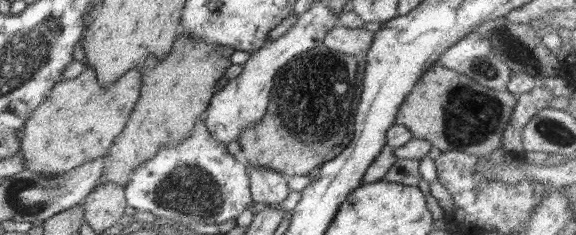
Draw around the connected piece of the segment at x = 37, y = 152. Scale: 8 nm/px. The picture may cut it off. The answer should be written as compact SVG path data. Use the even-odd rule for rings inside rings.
M140 65L117 81L101 85L95 69L85 67L79 76L59 81L51 93L35 108L23 125L20 139L25 168L45 176L67 172L87 161L107 155L115 137L123 132L141 92Z

